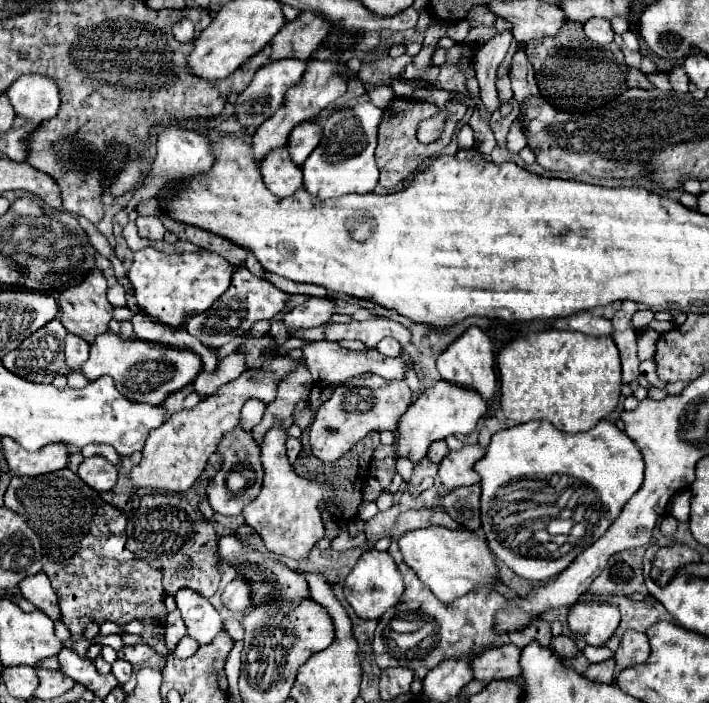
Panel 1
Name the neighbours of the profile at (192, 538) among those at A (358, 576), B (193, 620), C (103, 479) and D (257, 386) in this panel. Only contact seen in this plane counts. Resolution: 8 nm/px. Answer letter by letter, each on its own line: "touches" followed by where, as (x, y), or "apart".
A: apart
B: touches (193, 590)
C: apart
D: touches (174, 493)

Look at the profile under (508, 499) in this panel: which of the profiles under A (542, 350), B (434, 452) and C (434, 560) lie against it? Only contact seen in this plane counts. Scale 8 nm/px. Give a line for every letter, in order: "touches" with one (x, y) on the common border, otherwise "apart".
A: touches (557, 427)
B: apart
C: touches (487, 545)

